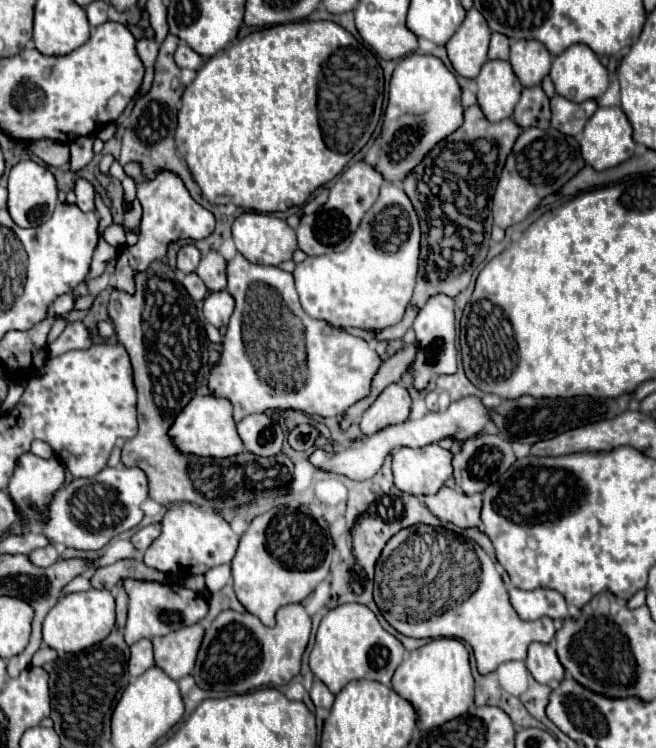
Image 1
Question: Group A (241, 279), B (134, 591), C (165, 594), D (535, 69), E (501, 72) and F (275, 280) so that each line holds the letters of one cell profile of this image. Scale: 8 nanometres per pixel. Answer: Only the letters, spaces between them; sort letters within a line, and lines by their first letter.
A F
B C
D
E

